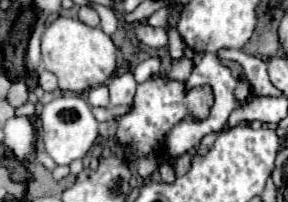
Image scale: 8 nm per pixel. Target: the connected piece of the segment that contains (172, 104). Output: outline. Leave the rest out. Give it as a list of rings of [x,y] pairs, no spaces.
[[[155,75],[153,79],[137,85],[137,95],[133,101],[135,109],[129,115],[117,117],[117,137],[127,147],[127,151],[131,151],[135,157],[145,157],[147,153],[161,149],[161,143],[163,143],[167,131],[177,121],[181,121],[187,113],[193,113],[199,119],[207,117],[211,103],[213,103],[213,97],[211,97],[209,87],[191,89],[187,93],[183,83],[167,81],[161,75]]]

